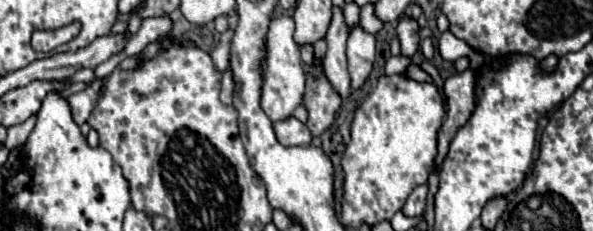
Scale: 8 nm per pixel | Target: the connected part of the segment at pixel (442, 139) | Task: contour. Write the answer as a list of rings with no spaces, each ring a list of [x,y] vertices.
[[[468,69],[464,73],[448,77],[444,81],[444,95],[448,101],[448,111],[438,131],[438,155],[434,159],[436,171],[440,171],[442,167],[452,137],[470,119],[470,113],[474,111],[474,71]]]

